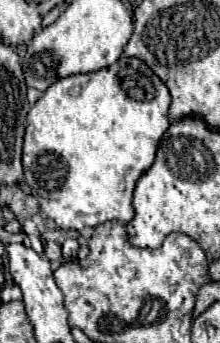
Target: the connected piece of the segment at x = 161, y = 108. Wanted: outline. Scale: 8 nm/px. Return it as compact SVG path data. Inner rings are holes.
M120 57L106 69L70 75L52 83L28 113L22 155L24 169L28 171L26 185L36 195L42 215L54 219L66 231L98 227L110 219L128 223L134 217L132 193L136 181L154 163L158 141L170 127L168 107L170 93L166 85L140 59L132 57Z

